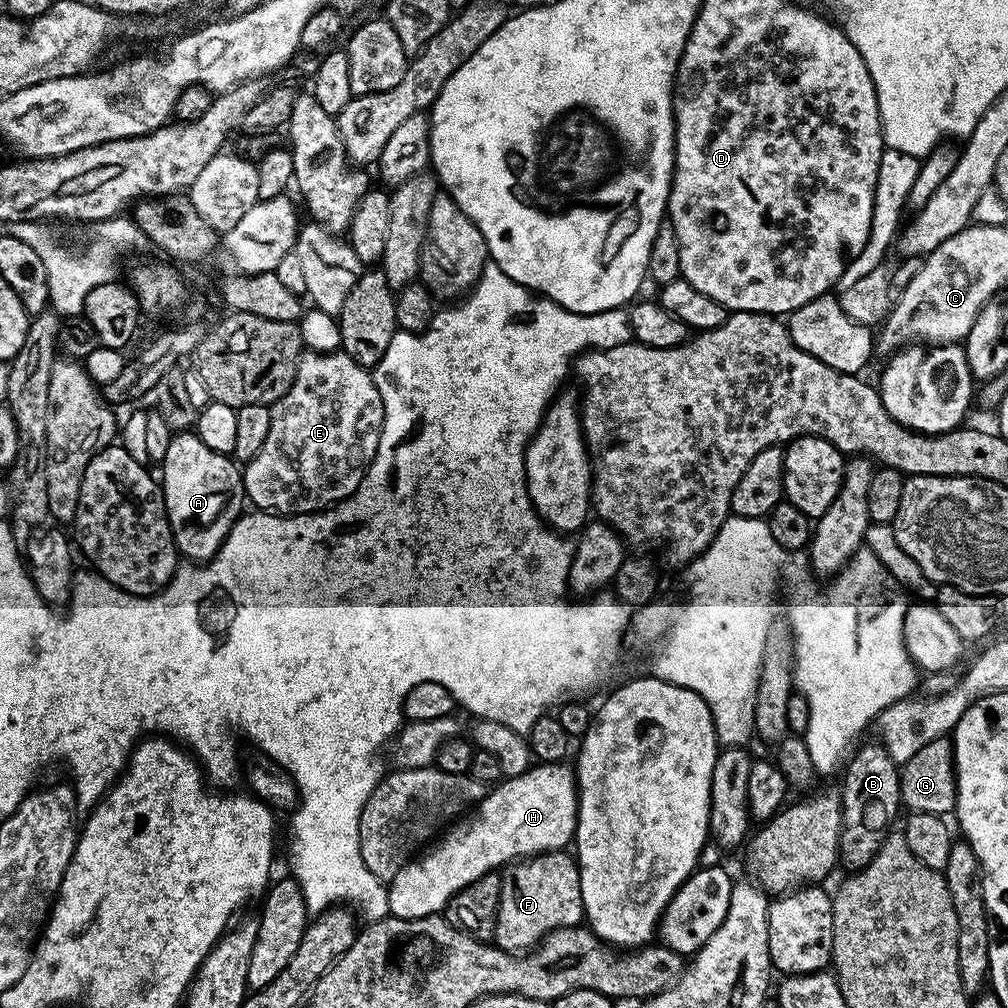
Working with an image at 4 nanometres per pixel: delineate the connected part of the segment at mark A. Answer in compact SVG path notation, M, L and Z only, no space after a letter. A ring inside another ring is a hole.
M189 430L173 435L162 468L164 505L177 553L188 562L212 560L224 545L236 519L245 511L244 478L237 461L231 455L210 450L195 431Z

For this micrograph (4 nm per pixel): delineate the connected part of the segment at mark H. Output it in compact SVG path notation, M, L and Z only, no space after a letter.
M564 762L558 764L537 763L527 772L501 780L476 805L471 815L453 823L439 837L441 840L437 848L429 847L419 858L409 860L406 867L398 870L396 877L387 885L387 911L393 916L407 920L435 916L443 913L444 908L448 905L448 900L454 898L454 894L458 894L463 888L470 886L470 882L482 878L488 872L503 869L517 858L539 856L541 852L558 852L567 849L573 843L576 834L577 795L576 773Z

